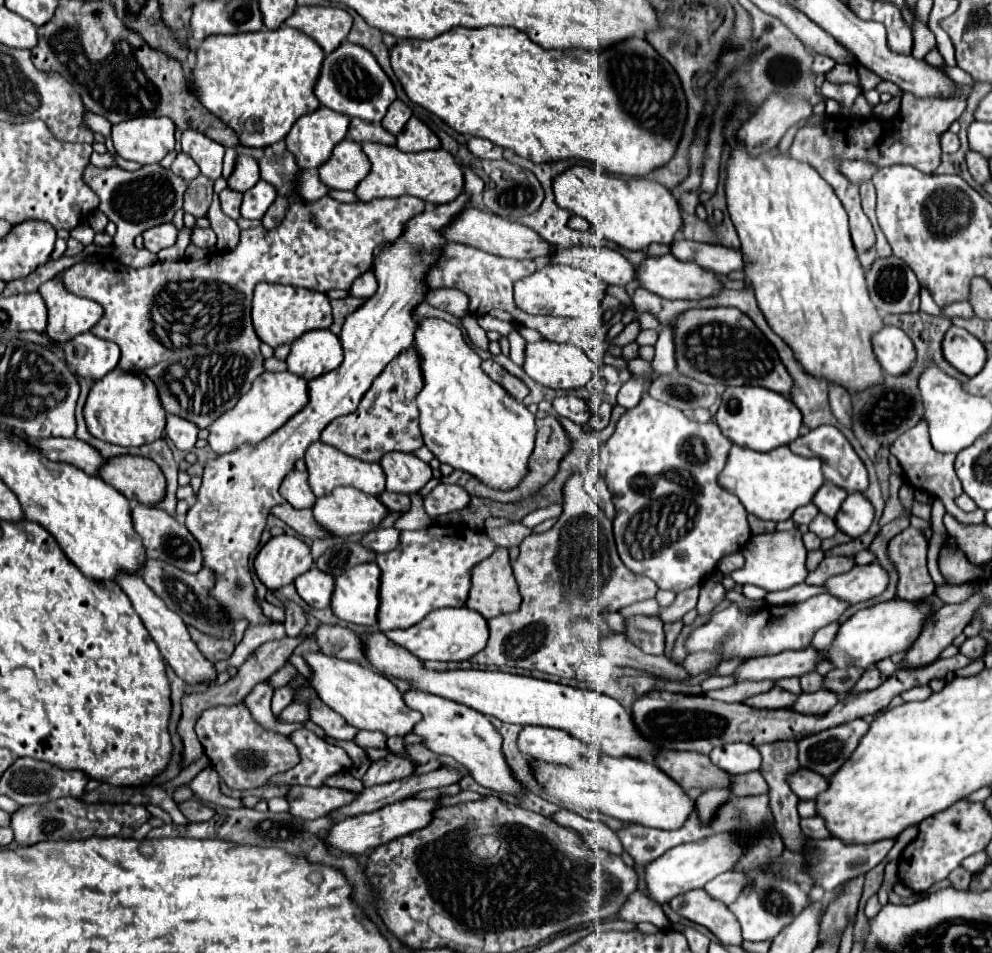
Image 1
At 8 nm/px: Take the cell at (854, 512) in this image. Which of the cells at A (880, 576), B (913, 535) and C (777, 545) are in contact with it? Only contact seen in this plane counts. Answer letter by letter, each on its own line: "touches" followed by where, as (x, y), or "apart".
A: apart
B: apart
C: apart

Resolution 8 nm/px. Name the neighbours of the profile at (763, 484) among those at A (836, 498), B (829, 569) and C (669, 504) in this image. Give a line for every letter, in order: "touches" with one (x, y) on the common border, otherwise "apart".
A: touches (816, 491)
B: apart
C: touches (727, 489)

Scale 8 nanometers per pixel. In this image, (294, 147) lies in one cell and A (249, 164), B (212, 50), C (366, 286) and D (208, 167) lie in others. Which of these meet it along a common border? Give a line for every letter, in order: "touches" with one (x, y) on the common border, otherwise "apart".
A: apart
B: touches (299, 117)
C: apart
D: apart

